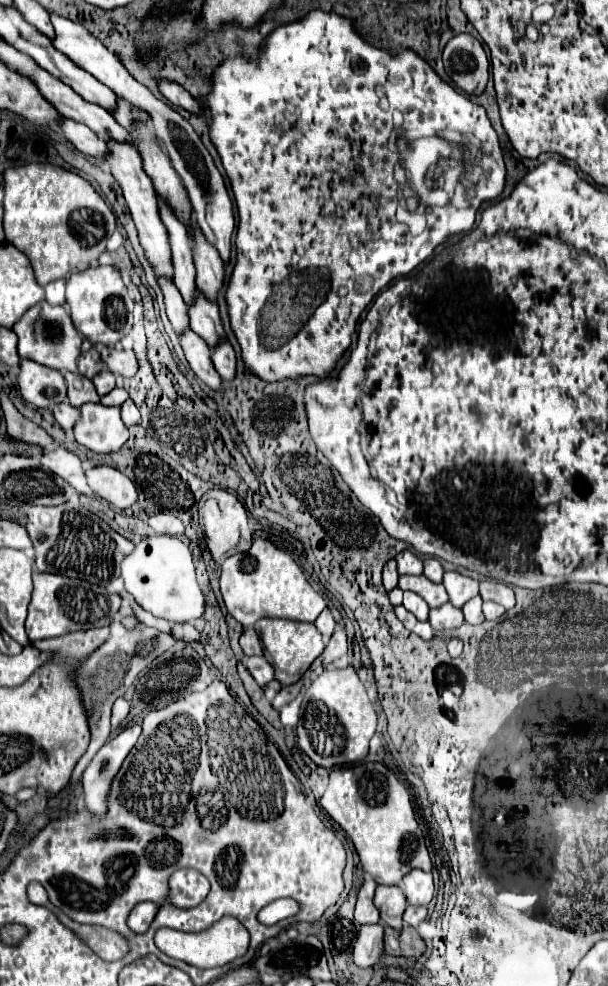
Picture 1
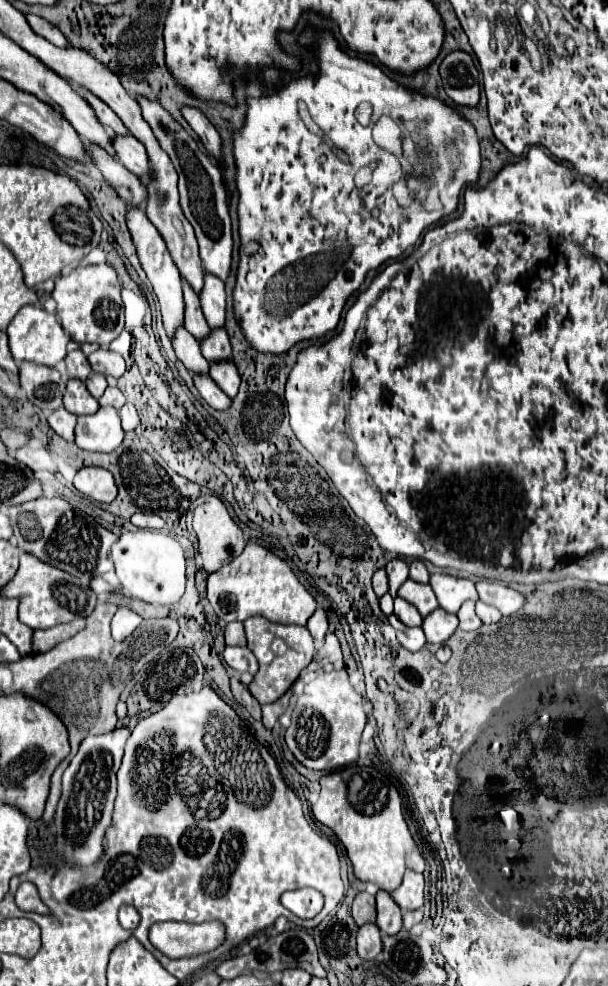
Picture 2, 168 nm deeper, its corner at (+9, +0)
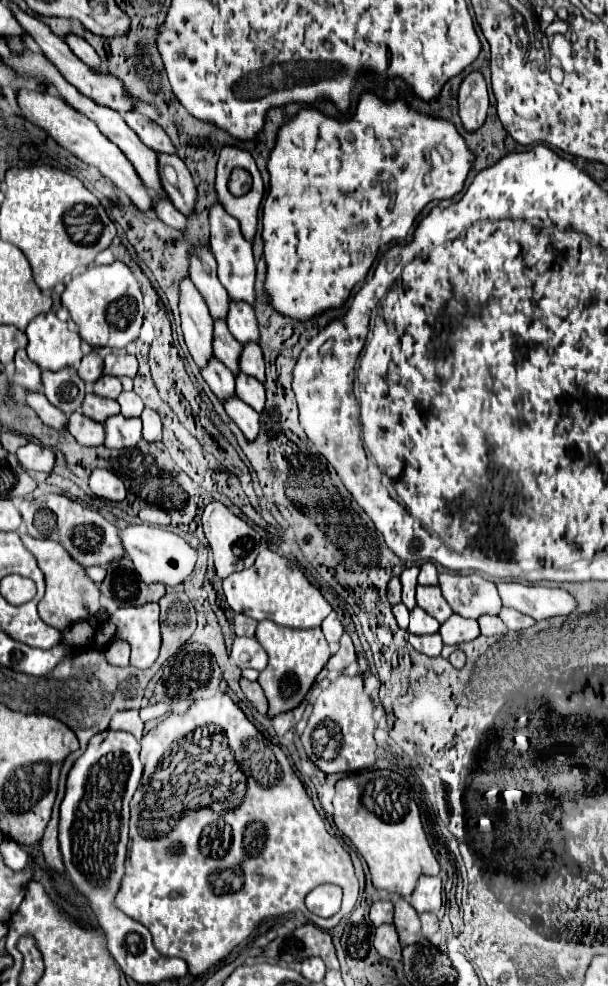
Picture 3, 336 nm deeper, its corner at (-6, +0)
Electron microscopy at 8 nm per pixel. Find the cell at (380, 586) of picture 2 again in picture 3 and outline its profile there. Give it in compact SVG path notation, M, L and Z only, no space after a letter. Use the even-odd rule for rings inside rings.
M392 577L390 583L388 583L388 601L392 605L400 603L400 595L402 595L402 583L400 583L398 577Z

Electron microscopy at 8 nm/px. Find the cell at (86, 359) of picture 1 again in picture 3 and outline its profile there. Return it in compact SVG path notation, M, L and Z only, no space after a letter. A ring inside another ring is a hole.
M92 351L92 353L88 353L88 355L82 357L82 361L78 365L78 375L86 383L94 383L96 379L102 377L102 373L104 373L102 367L104 367L102 357L96 351Z

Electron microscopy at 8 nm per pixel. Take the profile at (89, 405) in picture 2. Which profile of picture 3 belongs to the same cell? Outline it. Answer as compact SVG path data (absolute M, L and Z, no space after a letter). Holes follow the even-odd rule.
M88 393L84 403L82 403L82 411L86 417L94 419L94 421L104 421L108 415L116 415L120 413L120 405L118 401L112 401L112 399L100 399L98 395L94 393Z

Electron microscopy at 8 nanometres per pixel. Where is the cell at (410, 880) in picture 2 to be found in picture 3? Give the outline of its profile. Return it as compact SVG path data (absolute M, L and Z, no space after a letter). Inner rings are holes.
M420 875L418 885L416 885L414 893L412 893L410 905L418 913L426 913L426 911L436 913L440 909L440 905L442 905L442 881L440 881L440 877Z

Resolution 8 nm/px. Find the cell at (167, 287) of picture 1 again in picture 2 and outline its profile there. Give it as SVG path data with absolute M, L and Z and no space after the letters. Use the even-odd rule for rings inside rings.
M185 327L177 331L173 339L173 347L175 347L177 359L187 367L187 371L191 371L193 375L209 375L209 361L201 355L197 339L193 339L193 335L185 331Z

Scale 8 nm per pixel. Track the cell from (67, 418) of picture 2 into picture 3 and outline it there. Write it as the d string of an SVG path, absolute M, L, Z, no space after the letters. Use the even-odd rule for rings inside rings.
M80 411L68 415L68 427L66 429L72 433L72 437L80 445L90 445L92 447L92 445L102 445L104 443L104 425L88 419Z

